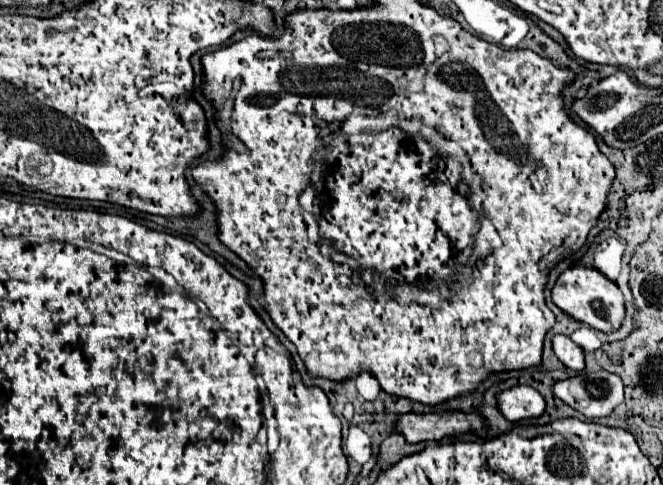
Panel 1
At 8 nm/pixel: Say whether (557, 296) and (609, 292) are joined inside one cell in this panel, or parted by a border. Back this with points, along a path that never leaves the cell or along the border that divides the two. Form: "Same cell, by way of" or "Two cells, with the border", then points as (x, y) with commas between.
Same cell, by way of (583, 296)

